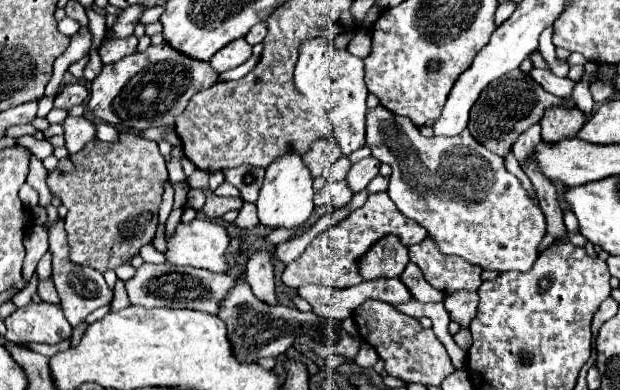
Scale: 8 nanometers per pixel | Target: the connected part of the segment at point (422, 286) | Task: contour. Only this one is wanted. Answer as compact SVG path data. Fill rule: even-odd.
M409 262L405 272L403 272L403 284L409 288L413 298L419 300L419 302L425 302L425 304L427 302L443 302L445 294L435 290L435 288L431 288L431 284L423 278L421 270L413 262Z

